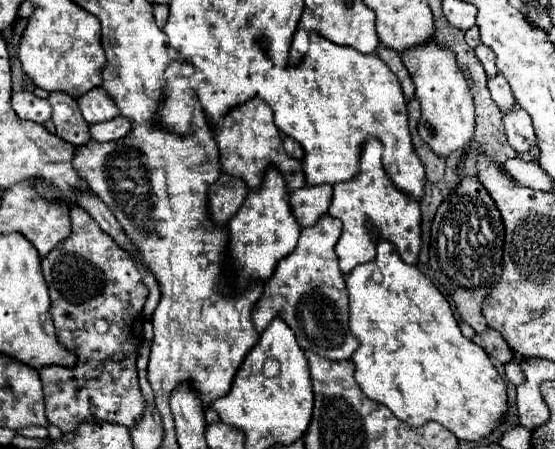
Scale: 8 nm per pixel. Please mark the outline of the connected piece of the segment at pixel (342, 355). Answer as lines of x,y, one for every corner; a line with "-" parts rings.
328,213
322,215
316,225
302,229
300,241
296,249
278,261
272,277
264,285
264,293
258,299
254,311
252,311
252,321
256,325
256,331
264,331
266,325
274,319
280,317
288,323
288,327
294,331
298,345
304,351
316,353
320,357
326,357
330,361
344,361
350,359
350,355
356,351
358,341
352,337
350,327
348,327
348,293
346,293
346,277
340,271
340,259
334,253
334,245
342,233
342,221
336,217
330,217

